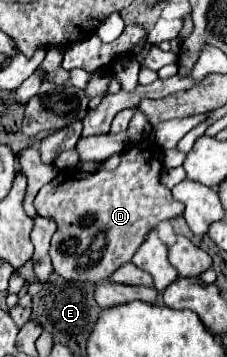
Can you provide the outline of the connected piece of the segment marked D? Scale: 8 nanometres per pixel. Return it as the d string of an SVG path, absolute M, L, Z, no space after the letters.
M143 139L125 149L115 171L59 171L57 177L37 193L37 213L57 221L49 255L61 277L91 283L109 279L117 267L133 259L133 253L151 227L183 213L185 205L175 201L171 191L161 185L161 169L161 149L151 139Z

